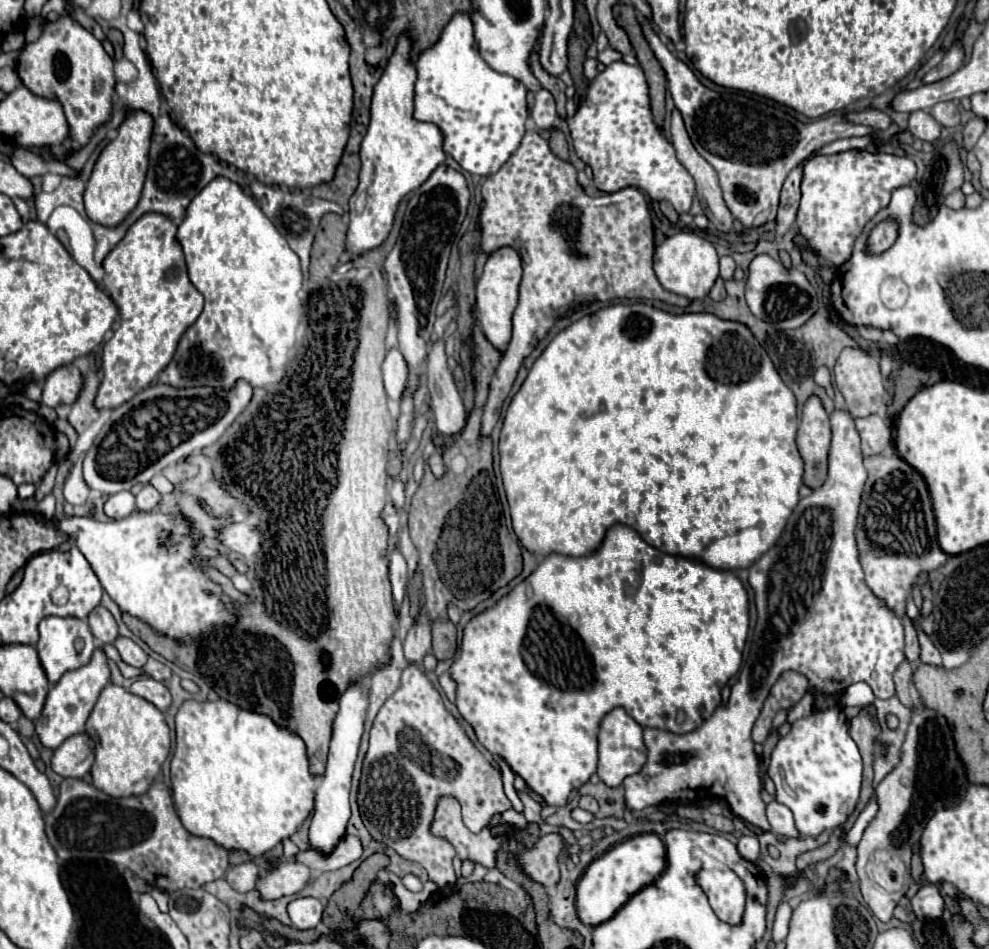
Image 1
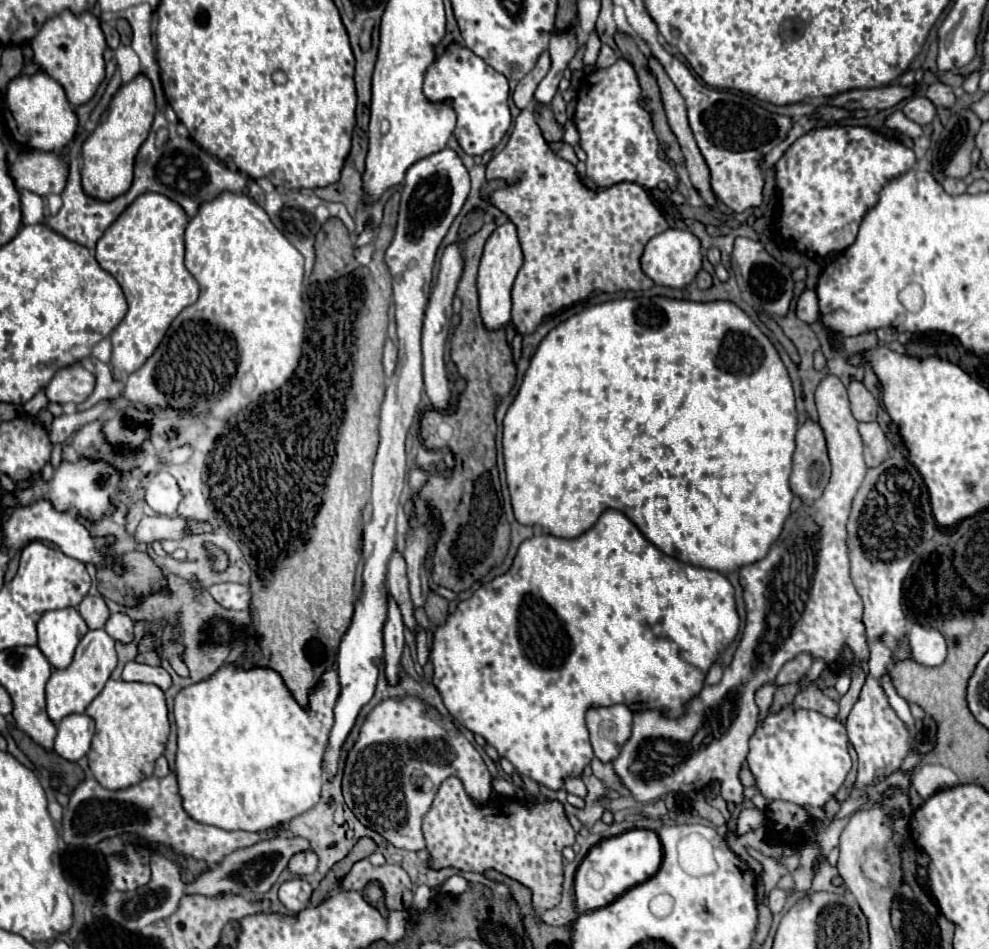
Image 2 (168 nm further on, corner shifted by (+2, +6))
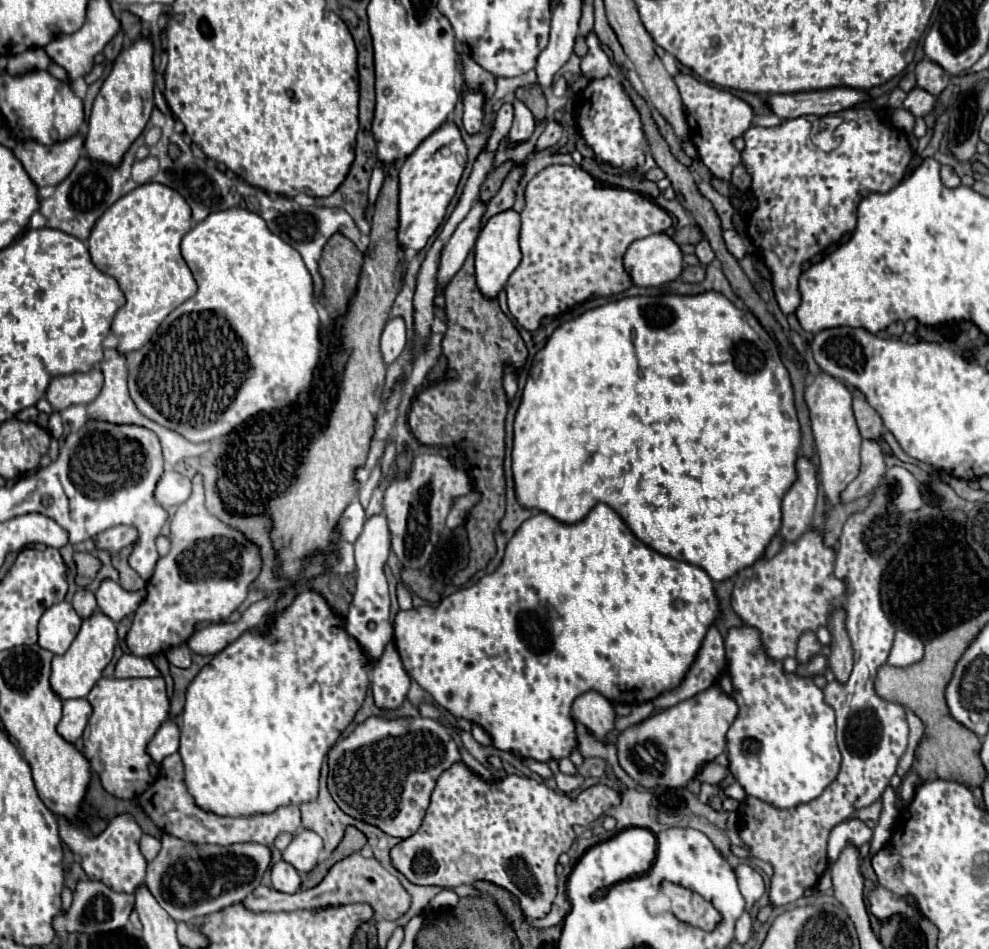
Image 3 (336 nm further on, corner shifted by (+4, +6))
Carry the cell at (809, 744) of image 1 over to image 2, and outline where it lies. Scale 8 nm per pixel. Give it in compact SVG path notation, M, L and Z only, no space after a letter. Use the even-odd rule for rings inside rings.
M787 706L779 714L769 714L765 722L757 726L749 740L747 764L755 776L759 792L767 800L823 808L843 786L853 766L847 742L845 726L837 718Z

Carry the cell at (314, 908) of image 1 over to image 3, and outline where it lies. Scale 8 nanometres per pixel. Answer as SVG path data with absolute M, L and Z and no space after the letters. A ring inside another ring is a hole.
M281 860L281 862L275 862L271 866L271 882L273 882L275 890L293 894L301 886L301 876L299 876L299 872L291 864Z

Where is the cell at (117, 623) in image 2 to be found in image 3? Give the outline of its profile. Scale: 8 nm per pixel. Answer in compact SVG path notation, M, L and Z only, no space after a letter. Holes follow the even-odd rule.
M105 578L99 586L99 590L95 592L95 596L97 596L99 610L103 610L113 622L119 622L121 618L125 618L127 614L137 610L137 606L145 598L145 590L127 592L115 580Z

